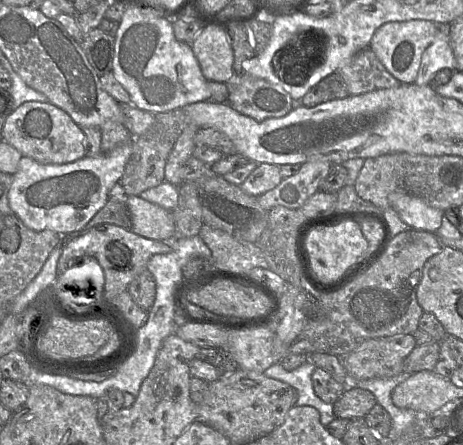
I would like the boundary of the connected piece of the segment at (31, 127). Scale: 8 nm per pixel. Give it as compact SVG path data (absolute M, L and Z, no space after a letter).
M27 101L16 108L6 119L3 140L42 164L65 164L86 156L84 132L72 118L50 102Z

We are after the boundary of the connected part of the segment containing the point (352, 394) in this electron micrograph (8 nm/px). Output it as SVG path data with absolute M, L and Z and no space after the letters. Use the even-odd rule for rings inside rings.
M346 387L333 404L333 409L336 417L352 420L364 418L376 404L377 400L370 391L358 387Z

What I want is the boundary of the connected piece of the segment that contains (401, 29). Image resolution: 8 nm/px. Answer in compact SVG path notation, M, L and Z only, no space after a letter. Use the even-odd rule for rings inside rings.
M429 20L392 21L380 26L372 36L369 48L387 71L403 84L415 83L422 56L435 40L437 24Z

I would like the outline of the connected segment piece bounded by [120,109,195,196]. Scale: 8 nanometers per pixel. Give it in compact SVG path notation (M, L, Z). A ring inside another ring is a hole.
M183 109L154 115L155 123L152 128L144 135L133 139L133 151L120 179L128 195L140 196L143 191L165 181L165 166L175 142L186 128L195 125Z

